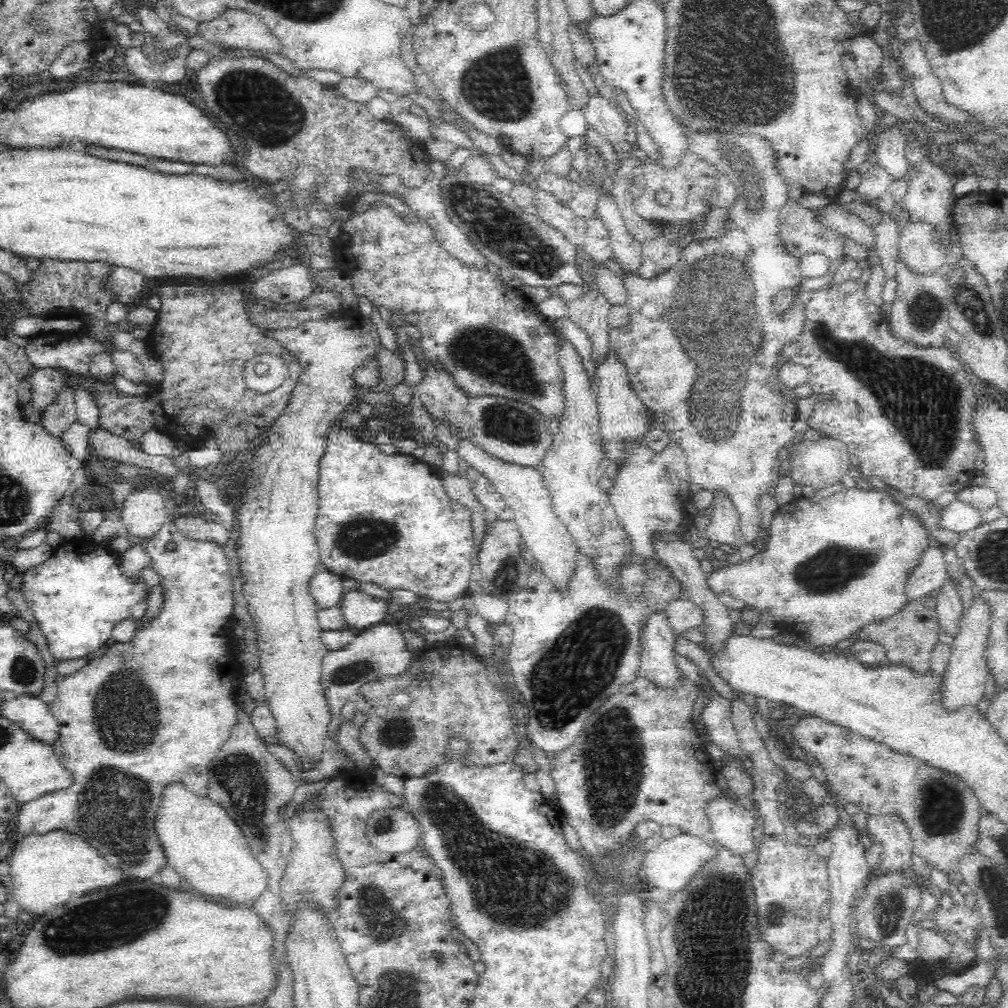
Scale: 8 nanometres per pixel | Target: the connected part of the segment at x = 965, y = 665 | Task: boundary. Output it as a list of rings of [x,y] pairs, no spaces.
[[[978,585],[973,587],[972,602],[970,602],[970,606],[962,608],[960,619],[957,619],[956,629],[952,632],[954,640],[949,645],[950,656],[948,656],[948,664],[946,664],[945,685],[943,686],[945,688],[943,704],[947,704],[948,708],[958,708],[968,702],[978,705],[983,696],[985,678],[990,673],[987,670],[985,652],[992,620],[994,620],[992,607],[983,594],[984,591],[985,589]]]

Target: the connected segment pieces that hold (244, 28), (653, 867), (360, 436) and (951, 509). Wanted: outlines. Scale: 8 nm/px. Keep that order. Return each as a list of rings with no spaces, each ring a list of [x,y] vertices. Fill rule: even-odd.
[[[226,8],[211,20],[198,21],[198,32],[226,50],[253,49],[272,53],[280,48],[264,21],[256,13],[242,8]]]
[[[680,834],[664,840],[647,852],[643,864],[643,876],[649,889],[662,889],[668,893],[680,890],[688,882],[692,872],[696,872],[704,862],[713,856],[713,849],[702,837]]]
[[[342,422],[332,424],[324,436],[324,448],[322,456],[318,458],[318,481],[316,483],[316,496],[318,496],[318,514],[314,516],[314,536],[318,547],[318,564],[324,564],[326,571],[341,577],[353,578],[359,582],[374,582],[378,586],[391,590],[395,588],[405,588],[412,590],[420,598],[427,597],[437,602],[451,603],[457,598],[466,595],[471,575],[470,554],[472,554],[472,529],[470,523],[470,513],[460,505],[457,505],[446,493],[439,478],[439,473],[434,471],[428,464],[421,461],[419,453],[410,455],[396,453],[396,460],[388,460],[388,454],[384,454],[378,449],[376,443],[369,441],[364,430],[357,430]]]
[[[954,499],[938,508],[938,528],[948,532],[963,533],[983,523],[982,513]]]

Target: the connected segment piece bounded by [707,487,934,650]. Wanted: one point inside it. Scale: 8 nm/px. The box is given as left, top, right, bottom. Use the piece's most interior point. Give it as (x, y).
(828, 568)

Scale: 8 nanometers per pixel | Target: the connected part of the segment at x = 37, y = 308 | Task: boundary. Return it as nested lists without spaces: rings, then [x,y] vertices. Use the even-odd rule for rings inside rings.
[[[44,259],[41,261],[41,267],[33,271],[33,281],[29,285],[19,287],[19,291],[31,314],[36,316],[52,316],[57,321],[58,318],[76,314],[97,314],[97,318],[102,318],[111,300],[110,295],[98,282],[106,272],[110,272],[111,267],[100,261]]]

